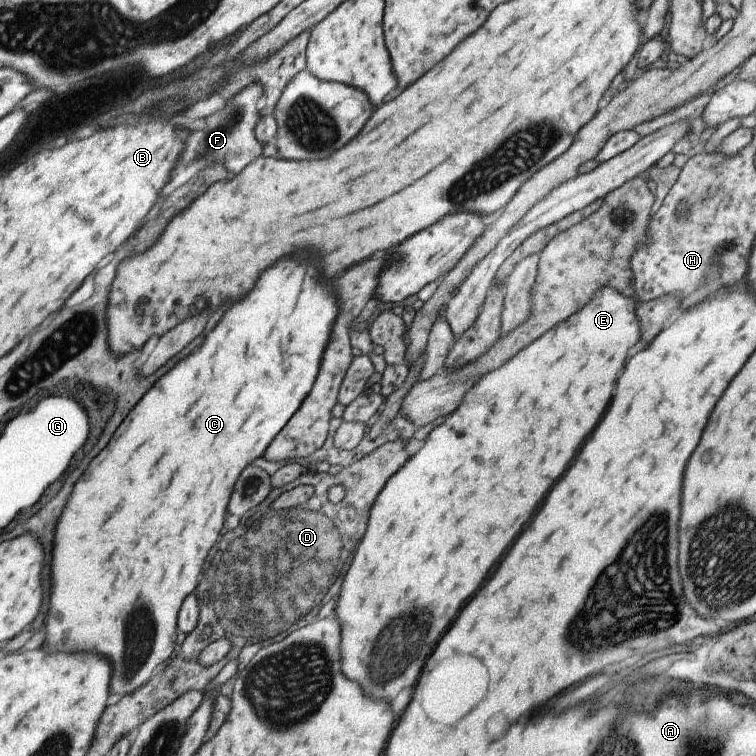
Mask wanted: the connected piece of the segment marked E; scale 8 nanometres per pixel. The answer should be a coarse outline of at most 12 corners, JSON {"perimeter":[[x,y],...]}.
{"perimeter":[[632,296],[485,374],[386,481],[342,674],[390,702],[566,472]]}

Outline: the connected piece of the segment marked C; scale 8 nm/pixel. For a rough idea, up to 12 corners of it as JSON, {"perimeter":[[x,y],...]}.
{"perimeter":[[284,258],[140,399],[52,544],[44,650],[130,696],[336,298]]}

